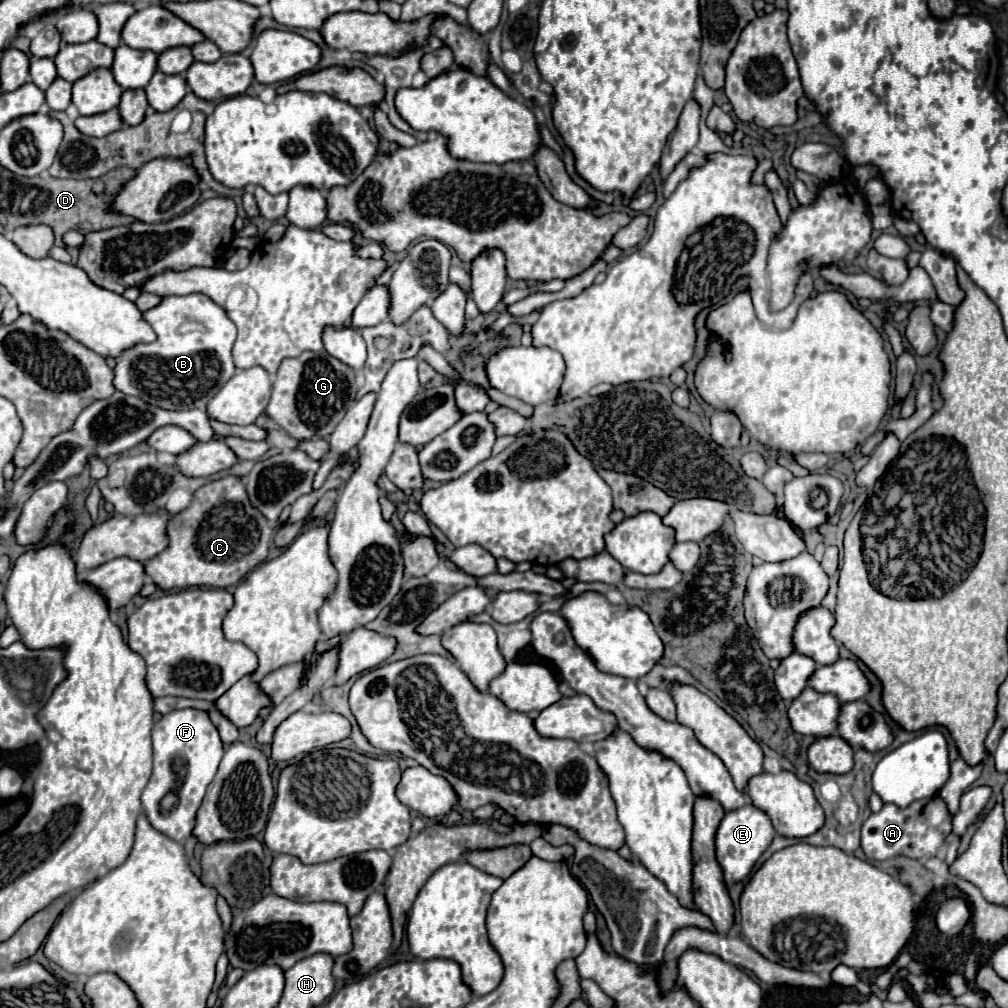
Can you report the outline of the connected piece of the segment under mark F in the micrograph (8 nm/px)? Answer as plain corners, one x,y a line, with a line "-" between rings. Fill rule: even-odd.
195,708
173,710
153,726
153,774
143,790
141,802
155,830
177,842
193,834
197,810
203,802
207,786
213,782
217,774
223,752
225,750
217,728
209,720
209,716
205,716
205,712
201,710
-
167,792
179,794
177,804
169,812
161,810
161,800

